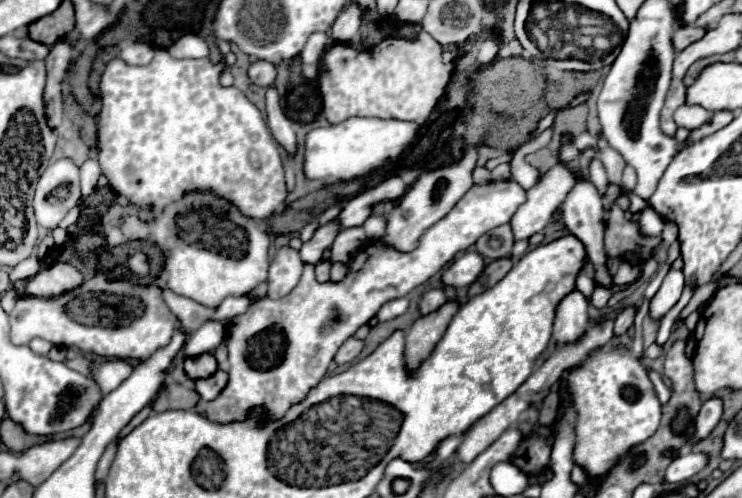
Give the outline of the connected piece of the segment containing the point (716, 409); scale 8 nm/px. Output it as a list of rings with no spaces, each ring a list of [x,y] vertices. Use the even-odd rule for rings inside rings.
[[[713,396],[713,398],[705,400],[705,402],[703,402],[703,408],[701,408],[699,416],[697,416],[697,424],[695,424],[695,436],[693,436],[693,440],[701,440],[701,438],[705,438],[705,436],[717,426],[721,414],[723,414],[723,400],[721,400],[721,398]]]

